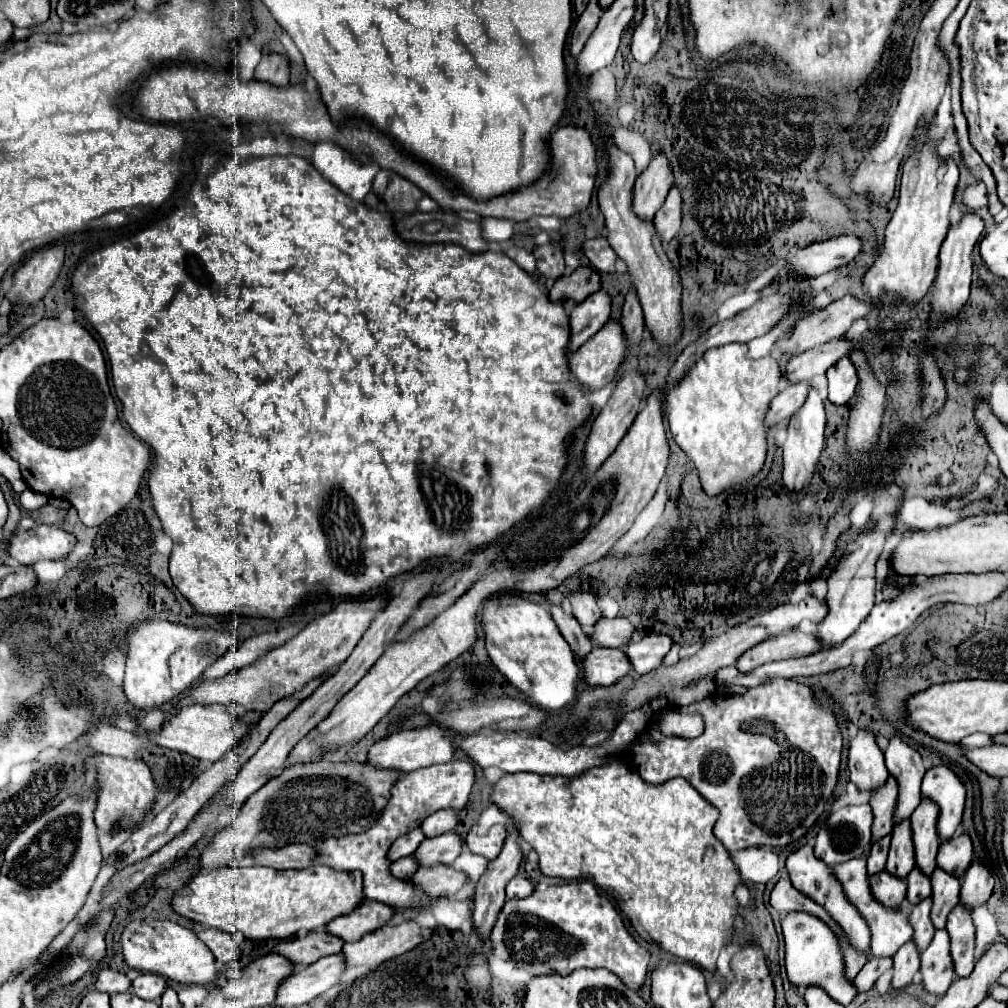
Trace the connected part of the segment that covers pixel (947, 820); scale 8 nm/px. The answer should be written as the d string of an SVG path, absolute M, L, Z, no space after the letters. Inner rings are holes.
M945 765L931 767L921 785L921 795L933 799L939 805L939 821L937 821L937 833L939 839L945 841L951 837L961 823L963 807L965 807L965 783Z

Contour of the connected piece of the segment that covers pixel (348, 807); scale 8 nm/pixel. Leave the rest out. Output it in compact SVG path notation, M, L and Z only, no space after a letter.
M327 759L321 761L311 761L311 763L299 763L293 767L283 769L281 775L269 779L259 791L255 791L245 805L241 807L237 819L221 829L209 845L201 851L199 855L199 869L219 869L225 867L233 859L243 859L253 855L257 849L281 849L291 843L307 843L315 845L317 841L325 841L329 837L345 837L347 833L363 833L369 829L379 815L383 813L389 797L391 797L391 787L403 773L397 769L381 769L373 767L371 763L355 763L355 761L345 761L345 763L333 763Z

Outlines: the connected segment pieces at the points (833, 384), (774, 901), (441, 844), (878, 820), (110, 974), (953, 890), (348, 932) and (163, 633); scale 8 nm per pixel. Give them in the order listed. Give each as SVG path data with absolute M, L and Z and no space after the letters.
M849 357L839 359L827 369L829 401L835 405L847 405L857 393L857 367Z
M781 877L777 881L777 885L773 887L771 891L771 905L781 911L781 913L789 913L789 911L805 911L805 913L811 913L815 917L819 917L821 921L825 921L837 935L839 935L839 923L837 921L831 921L831 915L821 907L817 905L811 897L799 893L791 879L789 877Z
M457 831L443 833L439 837L425 839L419 849L415 851L415 857L419 857L421 865L435 865L435 863L445 863L451 865L455 857L461 853L463 841Z
M889 777L879 789L873 789L871 793L871 809L873 809L873 841L879 837L891 833L893 819L895 819L895 807L899 799L899 783L895 777Z
M109 967L101 969L99 971L99 977L97 977L97 983L95 983L95 989L101 991L101 993L125 993L127 989L131 987L131 981L127 979L127 975L119 973L119 971L113 971Z
M937 867L931 875L931 885L933 885L933 909L931 909L931 919L937 929L945 927L949 911L959 903L959 891L961 891L961 879L943 871Z
M367 899L363 901L361 909L355 909L355 913L347 913L331 921L327 925L327 931L341 937L343 941L359 941L363 935L385 927L393 919L393 915L395 909L391 909L389 905Z
M145 621L129 637L129 655L125 667L125 695L141 711L157 709L175 699L181 689L197 681L203 671L223 657L235 643L229 631L191 629L169 621Z

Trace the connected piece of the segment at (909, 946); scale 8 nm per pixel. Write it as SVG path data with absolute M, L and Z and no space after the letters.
M907 941L895 955L893 955L893 981L891 987L901 989L907 987L915 975L915 971L919 969L921 961L919 961L919 949L915 945L915 941Z

